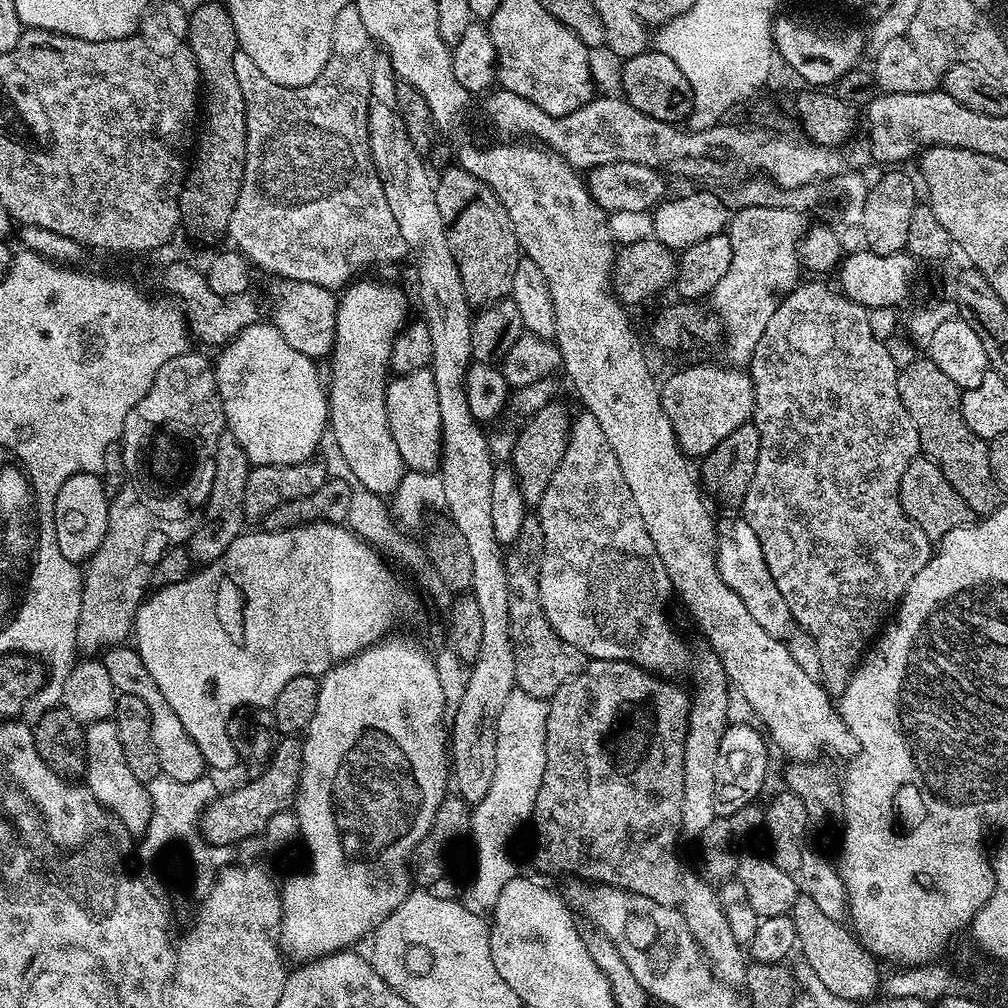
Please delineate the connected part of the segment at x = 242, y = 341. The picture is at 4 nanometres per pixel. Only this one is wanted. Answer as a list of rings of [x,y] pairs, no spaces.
[[[257,322],[246,326],[246,330],[242,330],[232,339],[229,344],[223,345],[219,349],[220,357],[215,357],[214,367],[216,370],[216,385],[218,386],[218,394],[222,402],[222,410],[224,411],[224,423],[227,431],[234,434],[238,445],[242,446],[245,451],[246,458],[252,466],[261,464],[262,466],[290,466],[298,462],[306,462],[313,459],[317,455],[320,447],[320,439],[324,432],[329,431],[328,422],[328,394],[325,385],[322,383],[322,376],[316,373],[317,365],[306,354],[298,354],[298,350],[294,350],[294,346],[290,346],[290,342],[286,342],[286,338],[282,338],[282,334],[278,334],[278,330],[270,322]]]

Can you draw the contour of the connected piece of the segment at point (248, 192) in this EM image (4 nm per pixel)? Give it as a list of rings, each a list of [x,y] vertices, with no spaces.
[[[349,2],[338,14],[338,22],[334,26],[332,53],[330,62],[322,70],[322,74],[310,86],[287,88],[278,86],[250,62],[250,54],[237,50],[234,54],[234,75],[238,77],[238,86],[242,86],[242,98],[246,102],[246,166],[242,178],[242,190],[238,194],[238,202],[234,206],[234,214],[228,223],[227,235],[237,249],[248,257],[253,265],[256,264],[264,272],[286,280],[301,280],[314,282],[323,288],[340,290],[353,278],[359,277],[360,267],[368,268],[371,264],[388,264],[391,260],[400,260],[406,256],[402,230],[398,230],[398,222],[394,222],[394,214],[390,214],[390,206],[386,202],[386,194],[382,190],[382,182],[372,165],[372,155],[368,145],[368,99],[370,98],[370,70],[376,61],[378,52],[374,47],[372,36],[362,23],[355,3]]]

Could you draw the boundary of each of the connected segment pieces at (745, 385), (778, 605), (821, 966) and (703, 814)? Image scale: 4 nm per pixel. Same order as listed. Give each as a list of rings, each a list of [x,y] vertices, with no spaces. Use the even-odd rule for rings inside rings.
[[[692,364],[659,385],[660,402],[670,418],[676,441],[689,458],[707,456],[722,438],[751,421],[754,410],[751,375],[739,367],[721,364]]]
[[[736,518],[736,521],[728,520],[725,524],[719,525],[716,538],[716,565],[722,574],[722,580],[734,590],[734,594],[738,594],[738,598],[742,598],[742,602],[746,602],[746,610],[750,610],[757,628],[766,630],[766,634],[777,638],[792,635],[794,621],[790,606],[786,606],[786,598],[782,590],[778,590],[766,566],[758,534],[754,534],[754,530],[750,530],[750,526],[742,518]]]
[[[799,893],[795,900],[795,906],[792,907],[792,911],[790,913],[791,918],[793,920],[794,928],[795,928],[795,934],[796,934],[796,941],[798,945],[798,950],[802,952],[801,957],[803,958],[803,961],[806,961],[810,967],[812,967],[812,970],[817,974],[819,979],[822,983],[830,990],[830,992],[833,992],[836,994],[836,996],[840,998],[844,998],[846,1000],[852,1000],[855,1002],[861,1002],[861,1000],[865,1000],[865,1002],[871,1001],[881,989],[882,986],[882,971],[880,972],[878,966],[880,966],[879,961],[877,960],[877,957],[875,957],[871,952],[868,952],[865,950],[864,945],[857,940],[855,935],[839,920],[833,920],[830,918],[830,916],[827,916],[827,914],[823,913],[821,909],[815,904],[814,900],[810,898],[808,894]]]
[[[587,410],[575,413],[568,433],[566,454],[546,486],[538,505],[540,520],[538,526],[544,535],[544,556],[540,560],[540,605],[544,617],[570,646],[584,652],[592,660],[625,660],[655,672],[665,678],[689,676],[696,689],[690,692],[688,730],[686,734],[685,757],[683,759],[682,828],[685,837],[698,838],[716,817],[716,770],[718,750],[725,731],[730,727],[728,720],[728,688],[730,681],[724,672],[722,662],[711,650],[691,652],[688,644],[676,633],[668,617],[668,599],[673,599],[672,583],[650,534],[646,534],[646,522],[638,514],[634,494],[622,478],[618,458],[598,426],[598,418]]]

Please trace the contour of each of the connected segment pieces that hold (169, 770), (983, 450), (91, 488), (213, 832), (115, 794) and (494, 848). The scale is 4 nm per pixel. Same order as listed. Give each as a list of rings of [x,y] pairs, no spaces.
[[[135,647],[109,648],[103,653],[102,659],[106,666],[106,674],[110,674],[110,682],[114,682],[117,693],[134,694],[134,698],[146,702],[146,710],[150,710],[150,738],[154,738],[154,751],[158,753],[158,766],[161,773],[182,783],[194,782],[195,779],[203,777],[206,765],[202,750],[198,750],[198,742],[190,738],[186,726],[182,726],[182,718],[174,714],[170,702],[166,702],[162,690],[158,690],[158,682],[150,678],[150,670],[146,670]]]
[[[917,358],[899,369],[896,385],[902,406],[906,406],[906,414],[910,414],[918,430],[921,453],[939,466],[946,482],[950,482],[952,489],[966,502],[969,513],[983,518],[999,510],[1006,496],[990,466],[988,441],[978,438],[962,418],[962,389],[950,382],[949,376],[942,374],[931,358]]]
[[[79,472],[62,482],[54,502],[54,530],[58,538],[58,550],[62,550],[62,554],[70,563],[77,566],[83,565],[98,550],[102,538],[106,538],[109,503],[110,494],[104,488],[103,479],[95,472]]]
[[[284,738],[275,745],[272,760],[260,776],[249,779],[249,784],[236,788],[233,792],[217,795],[215,800],[200,814],[198,832],[210,844],[236,845],[244,838],[259,836],[263,833],[266,822],[274,814],[285,811],[295,801],[296,790],[300,786],[302,770],[301,741],[296,738]]]
[[[115,719],[95,720],[87,725],[84,730],[84,749],[86,758],[83,783],[98,798],[103,808],[109,808],[120,819],[128,833],[136,838],[143,837],[150,826],[151,818],[148,785],[138,782],[138,778],[134,778],[134,773],[130,771],[126,754],[122,754],[122,742],[118,742],[118,726]]]
[[[513,689],[510,698],[503,707],[496,727],[496,749],[494,750],[494,782],[490,782],[490,790],[486,790],[486,798],[482,798],[471,809],[472,822],[470,825],[470,841],[476,847],[476,873],[472,881],[464,888],[462,902],[470,914],[487,917],[498,906],[498,894],[502,894],[502,886],[518,875],[518,870],[508,860],[508,836],[512,836],[512,828],[528,816],[528,808],[532,808],[532,796],[538,795],[536,784],[540,781],[540,768],[546,768],[544,751],[546,750],[546,725],[544,725],[544,705],[536,704],[534,696],[526,694],[520,689]]]

